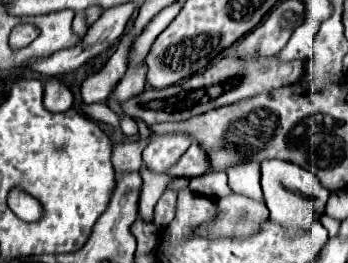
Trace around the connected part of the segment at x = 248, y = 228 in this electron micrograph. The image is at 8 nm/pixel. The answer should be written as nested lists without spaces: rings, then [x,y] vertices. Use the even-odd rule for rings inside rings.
[[[231,194],[217,200],[217,214],[197,226],[197,234],[205,238],[249,238],[259,232],[261,224],[269,218],[269,210],[263,202]]]

